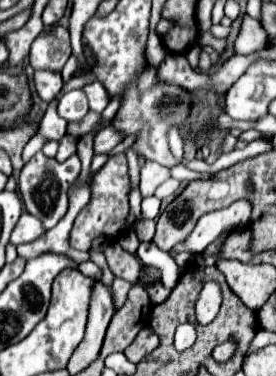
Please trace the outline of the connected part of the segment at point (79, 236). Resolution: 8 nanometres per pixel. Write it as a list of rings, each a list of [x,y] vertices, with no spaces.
[[[116,154],[112,156],[94,176],[92,176],[92,198],[90,202],[80,210],[80,214],[74,220],[72,232],[70,232],[70,246],[76,250],[88,250],[90,242],[100,234],[112,234],[118,236],[124,228],[124,218],[128,212],[128,166],[126,156]]]

